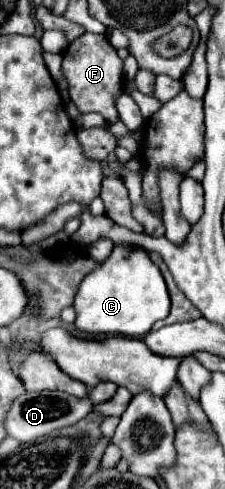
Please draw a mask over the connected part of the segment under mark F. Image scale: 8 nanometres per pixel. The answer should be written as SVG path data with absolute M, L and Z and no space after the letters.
M83 33L77 37L69 47L67 53L63 53L63 75L69 83L69 95L75 107L81 113L97 111L107 121L117 121L117 109L115 109L115 95L123 91L123 73L121 73L123 61L117 57L113 45L105 35L91 35Z

